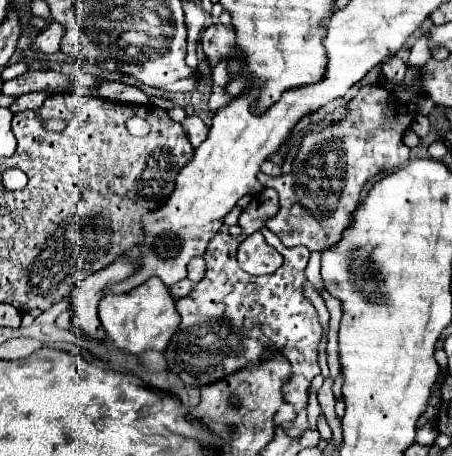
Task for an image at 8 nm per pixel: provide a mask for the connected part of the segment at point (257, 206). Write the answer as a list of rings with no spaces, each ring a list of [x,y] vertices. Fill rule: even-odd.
[[[263,189],[255,193],[247,209],[239,217],[243,233],[231,237],[219,231],[207,247],[205,277],[195,285],[195,289],[185,297],[177,299],[177,311],[181,315],[181,325],[173,335],[165,357],[167,367],[181,375],[185,385],[207,385],[209,381],[219,381],[241,367],[263,357],[263,347],[279,349],[291,363],[289,383],[283,387],[285,401],[293,403],[299,413],[307,405],[307,389],[315,375],[319,375],[317,347],[321,339],[321,325],[317,321],[317,311],[311,301],[303,295],[305,267],[309,261],[309,249],[305,247],[283,247],[279,237],[271,233],[265,223],[279,211],[279,197],[273,189]],[[251,233],[263,233],[265,241],[283,255],[283,265],[263,277],[255,277],[237,267],[235,251],[239,243]]]

